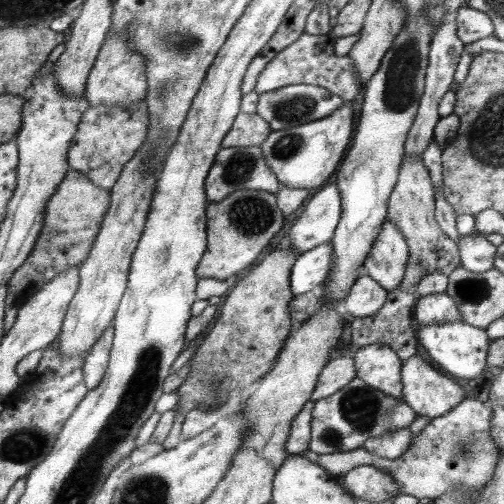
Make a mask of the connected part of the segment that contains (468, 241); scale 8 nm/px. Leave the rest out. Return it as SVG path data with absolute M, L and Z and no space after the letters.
M480 233L460 237L456 243L461 265L472 272L486 272L494 267L497 247L486 240Z

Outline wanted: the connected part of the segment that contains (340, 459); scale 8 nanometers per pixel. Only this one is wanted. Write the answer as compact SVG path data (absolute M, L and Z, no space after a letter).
M466 397L456 408L444 416L432 419L420 434L413 436L411 445L396 460L379 458L362 447L333 454L316 454L306 449L298 456L337 477L338 485L346 491L348 490L342 479L344 474L358 466L374 466L387 470L392 475L399 493L419 499L435 499L456 489L479 493L492 478L500 460L498 447L491 436L491 418L492 409L487 404Z

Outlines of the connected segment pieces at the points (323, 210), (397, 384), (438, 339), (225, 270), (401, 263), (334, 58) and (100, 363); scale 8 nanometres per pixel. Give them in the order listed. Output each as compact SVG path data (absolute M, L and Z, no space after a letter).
M332 183L316 192L290 230L290 246L296 254L304 254L320 244L331 243L340 223L340 192Z
M374 343L357 347L352 358L360 380L397 400L403 399L401 368L404 362L389 346Z
M463 321L424 325L416 329L417 338L428 352L428 356L447 372L448 376L474 382L474 378L478 378L487 368L486 361L492 339L484 329L478 329Z
M242 189L233 192L226 200L213 202L207 206L207 253L198 266L199 278L213 278L225 281L248 268L258 255L270 244L270 240L284 225L284 215L277 206L274 194L262 190Z
M386 218L386 221L380 225L376 241L362 265L370 278L388 292L392 292L402 282L408 258L406 238L396 225Z
M302 33L296 42L279 51L266 65L266 68L260 73L255 91L262 94L291 84L308 83L323 86L346 102L352 101L354 96L362 90L357 70L348 55L338 56L334 52L334 42L336 42L336 36L332 33L325 35Z
M115 326L108 329L104 336L87 353L87 364L84 365L89 390L98 388L107 376L111 365L112 351L115 343Z

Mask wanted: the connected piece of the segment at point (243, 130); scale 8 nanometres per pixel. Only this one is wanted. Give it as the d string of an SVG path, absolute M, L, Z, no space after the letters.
M258 113L238 114L231 130L224 137L222 148L261 146L273 130Z

